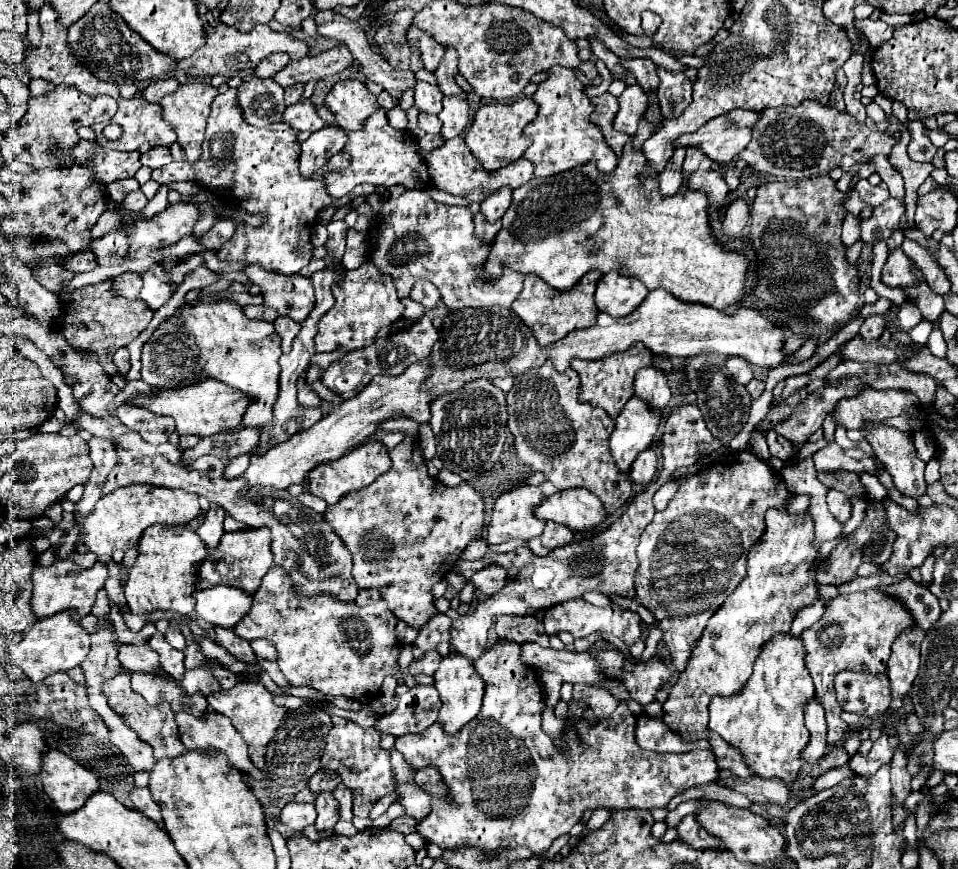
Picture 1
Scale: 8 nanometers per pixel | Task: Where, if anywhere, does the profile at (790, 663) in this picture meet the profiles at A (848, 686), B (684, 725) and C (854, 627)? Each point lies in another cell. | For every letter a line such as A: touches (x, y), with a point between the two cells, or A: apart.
A: apart
B: touches (746, 681)
C: touches (806, 667)

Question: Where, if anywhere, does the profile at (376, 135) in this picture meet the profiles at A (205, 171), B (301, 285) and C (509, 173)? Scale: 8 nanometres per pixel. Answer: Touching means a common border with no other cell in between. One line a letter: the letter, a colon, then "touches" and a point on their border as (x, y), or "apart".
A: touches (347, 192)
B: apart
C: touches (428, 172)

